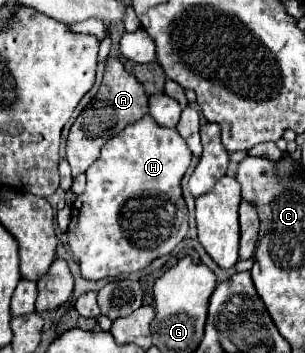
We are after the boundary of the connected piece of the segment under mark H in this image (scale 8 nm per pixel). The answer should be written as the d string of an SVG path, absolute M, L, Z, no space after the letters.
M151 115L127 125L117 137L103 145L99 159L87 169L87 189L73 201L69 223L69 247L87 279L117 277L147 267L161 255L171 253L187 235L187 205L181 193L181 179L191 163L191 151L177 129L161 127Z

